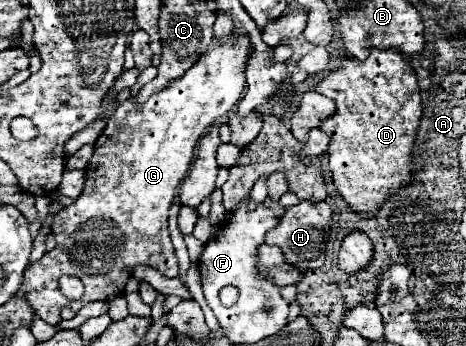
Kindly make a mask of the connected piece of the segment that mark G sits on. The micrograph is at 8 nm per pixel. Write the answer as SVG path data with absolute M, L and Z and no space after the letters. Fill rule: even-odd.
M234 36L222 44L214 40L210 50L184 76L152 94L140 108L126 100L114 110L84 170L88 180L82 194L52 220L56 248L26 268L16 292L18 298L30 302L44 322L58 324L58 314L64 306L78 312L88 302L110 302L122 296L138 264L152 266L168 278L178 274L178 260L168 232L168 212L176 186L192 164L200 136L218 118L226 116L244 92L242 58L246 58L246 42L234 46ZM62 274L82 280L84 296L80 300L62 296L58 286Z

